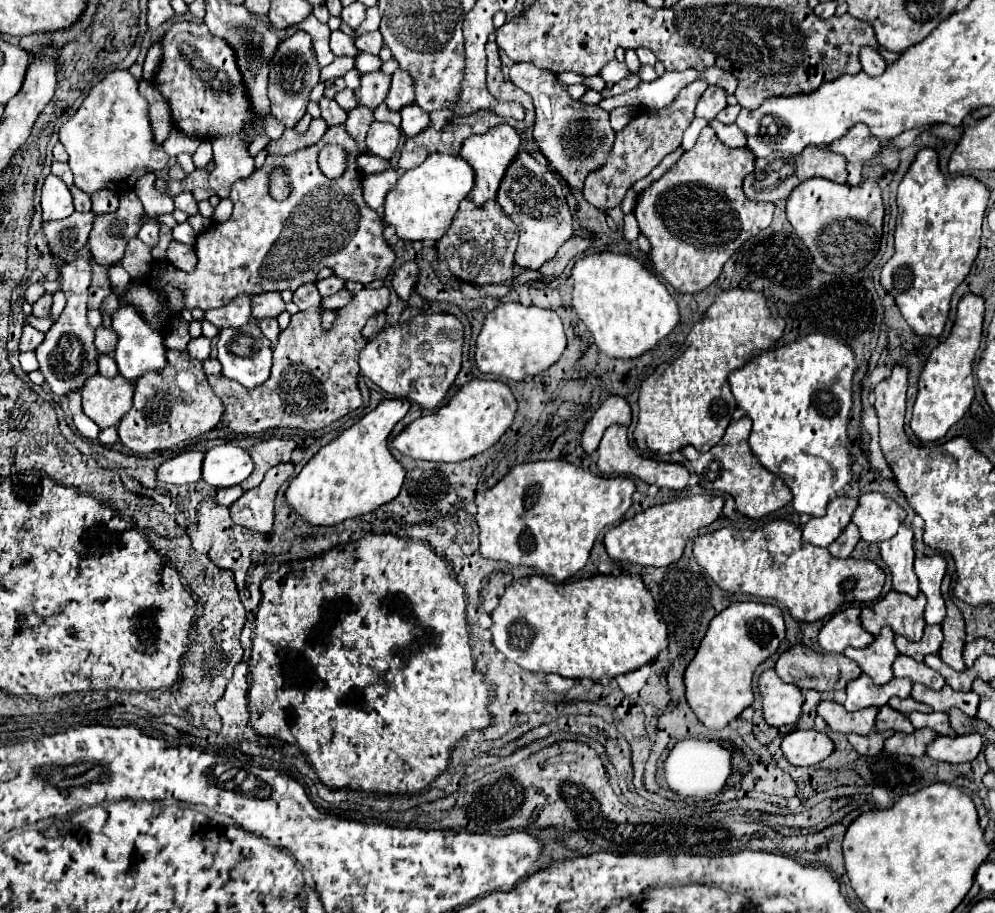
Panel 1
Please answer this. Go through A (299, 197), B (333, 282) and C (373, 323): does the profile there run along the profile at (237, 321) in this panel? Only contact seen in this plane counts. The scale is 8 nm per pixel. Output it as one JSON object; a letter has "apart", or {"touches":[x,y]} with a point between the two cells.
{"A":{"touches":[229,301]},"B":"apart","C":"apart"}

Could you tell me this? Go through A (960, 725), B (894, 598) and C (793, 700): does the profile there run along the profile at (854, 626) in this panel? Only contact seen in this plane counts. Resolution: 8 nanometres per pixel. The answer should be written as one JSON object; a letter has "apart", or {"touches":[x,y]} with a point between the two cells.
{"A":"apart","B":{"touches":[863,626]},"C":"apart"}

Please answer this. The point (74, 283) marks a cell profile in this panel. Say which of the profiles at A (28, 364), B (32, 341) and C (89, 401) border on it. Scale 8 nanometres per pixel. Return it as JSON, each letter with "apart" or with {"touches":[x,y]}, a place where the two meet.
{"A":{"touches":[37,360]},"B":{"touches":[41,342]},"C":{"touches":[88,380]}}

